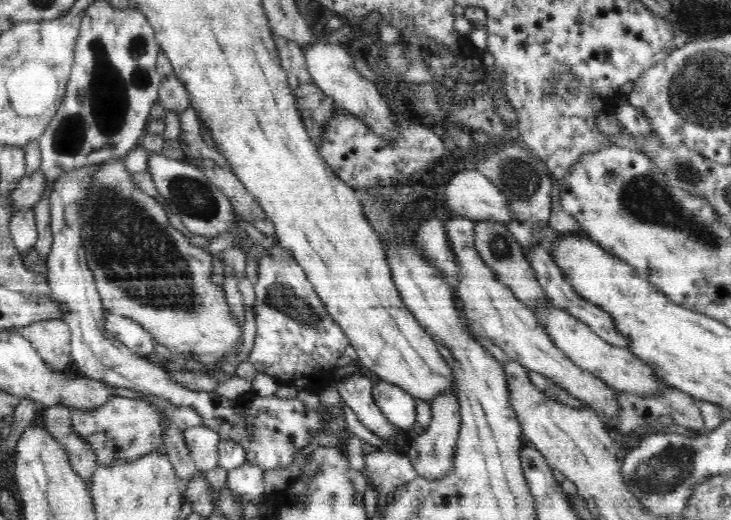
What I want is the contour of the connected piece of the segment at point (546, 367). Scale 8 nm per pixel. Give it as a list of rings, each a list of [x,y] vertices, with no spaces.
[[[452,218],[445,224],[453,254],[459,263],[457,297],[463,302],[469,330],[490,339],[508,355],[510,360],[547,376],[554,384],[583,402],[583,408],[587,406],[588,409],[592,409],[602,421],[614,422],[620,412],[614,389],[601,378],[592,375],[590,371],[570,362],[568,356],[556,347],[546,327],[540,323],[538,315],[534,314],[534,310],[516,299],[512,290],[496,279],[494,271],[482,261],[476,251],[474,233],[476,224],[477,222],[470,218]]]

